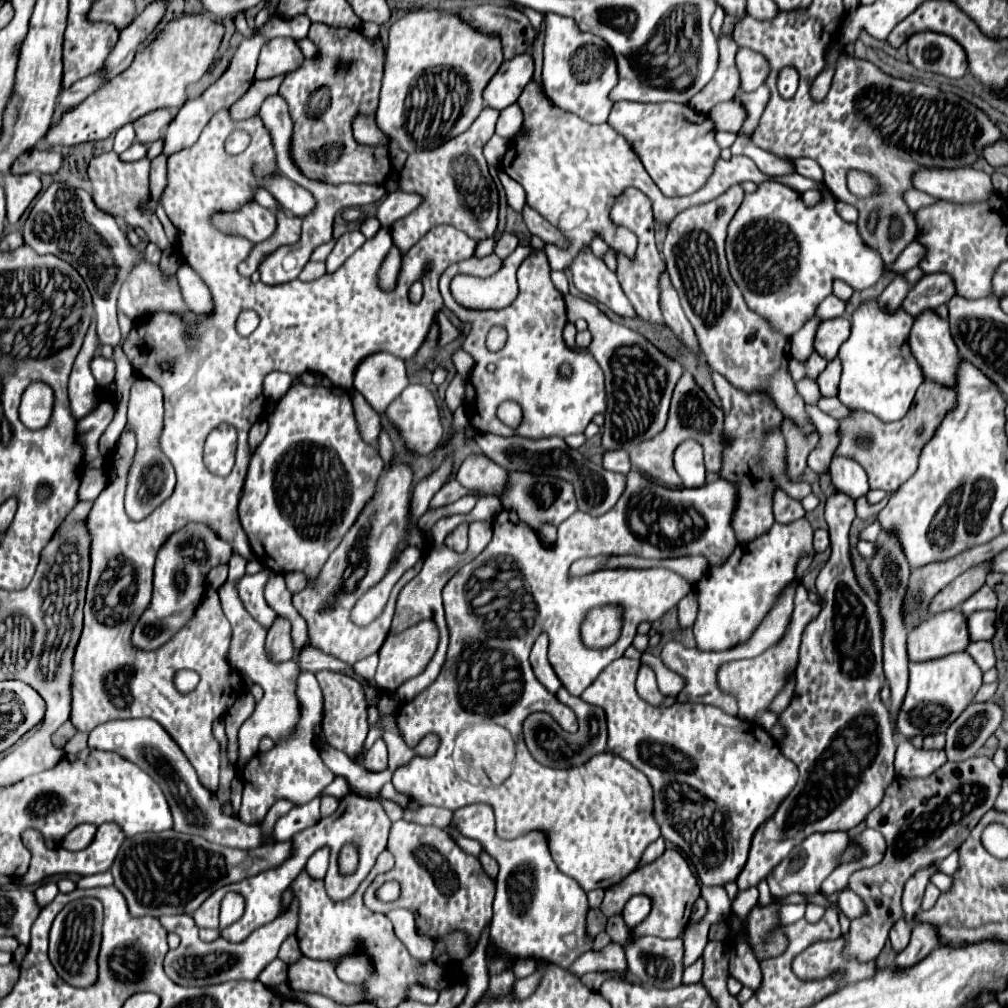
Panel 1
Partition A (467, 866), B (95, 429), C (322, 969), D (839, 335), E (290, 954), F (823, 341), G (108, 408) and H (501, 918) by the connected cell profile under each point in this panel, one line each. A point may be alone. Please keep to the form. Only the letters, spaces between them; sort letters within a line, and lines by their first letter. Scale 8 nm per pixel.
A
B G
C
D F
E
H

